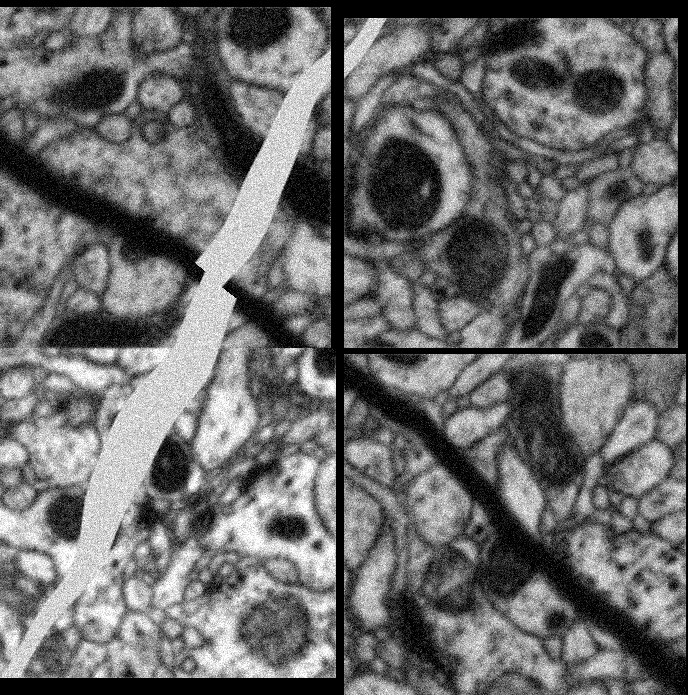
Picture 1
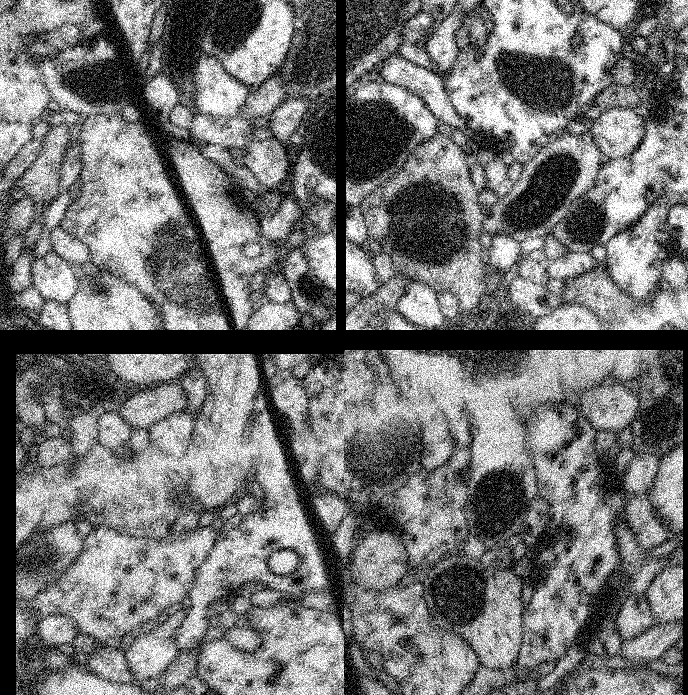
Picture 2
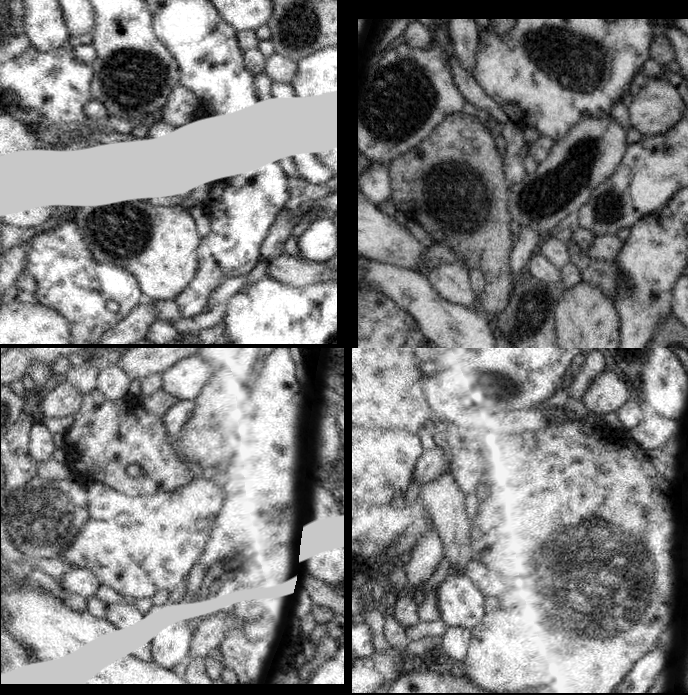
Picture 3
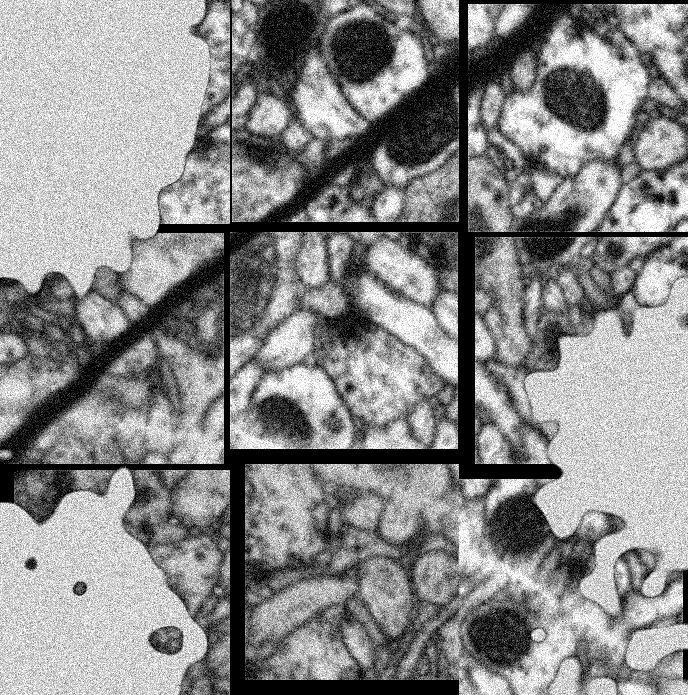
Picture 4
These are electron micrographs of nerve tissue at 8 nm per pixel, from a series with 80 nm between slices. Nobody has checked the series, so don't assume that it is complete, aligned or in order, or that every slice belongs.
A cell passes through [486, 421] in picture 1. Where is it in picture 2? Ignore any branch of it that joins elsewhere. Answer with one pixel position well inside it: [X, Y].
[439, 446]

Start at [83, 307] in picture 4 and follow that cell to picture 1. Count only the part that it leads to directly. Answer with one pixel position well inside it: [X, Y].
[93, 266]

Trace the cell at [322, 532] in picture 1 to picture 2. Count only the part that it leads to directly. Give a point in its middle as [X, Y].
[296, 517]

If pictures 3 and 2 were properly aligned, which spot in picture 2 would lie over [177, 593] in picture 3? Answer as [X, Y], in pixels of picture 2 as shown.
[161, 626]

